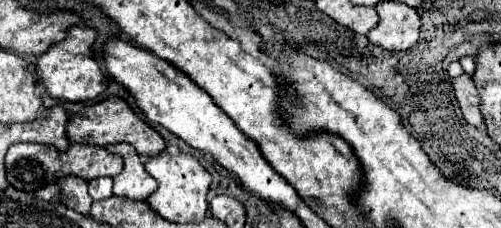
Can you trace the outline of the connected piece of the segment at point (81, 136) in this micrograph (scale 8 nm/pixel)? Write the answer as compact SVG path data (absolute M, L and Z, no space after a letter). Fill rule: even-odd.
M117 96L105 98L93 106L85 106L75 118L71 118L67 126L67 136L71 142L85 142L85 144L95 144L95 146L129 142L135 146L135 150L141 156L157 156L167 146L165 138L159 132L155 132L153 126L143 122L123 98L117 98Z

